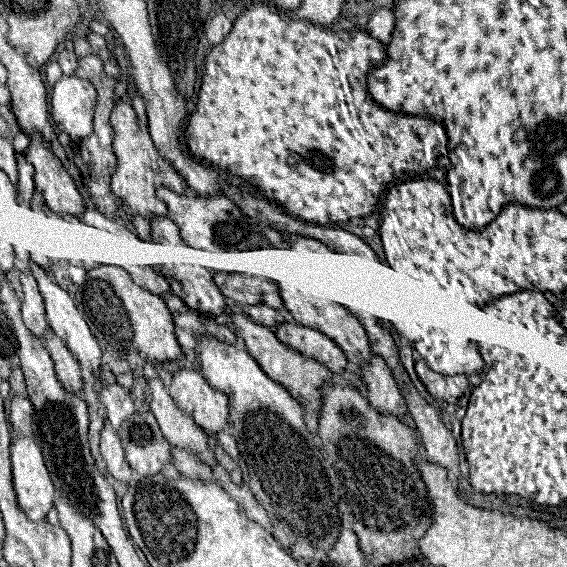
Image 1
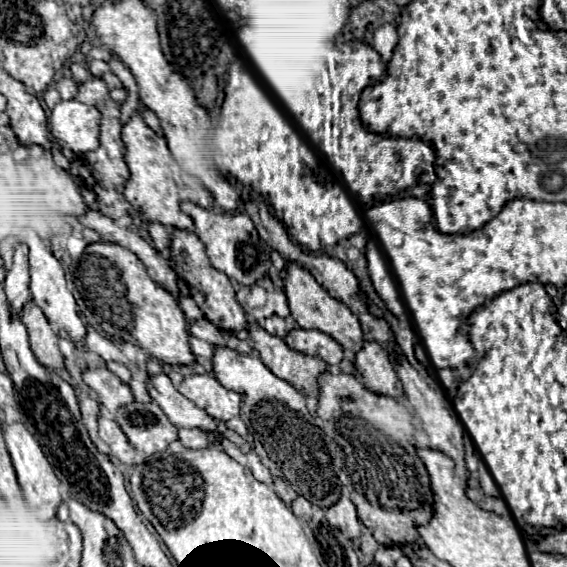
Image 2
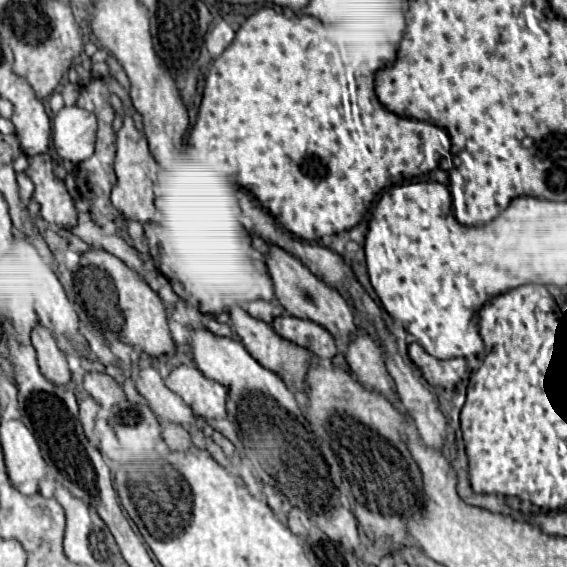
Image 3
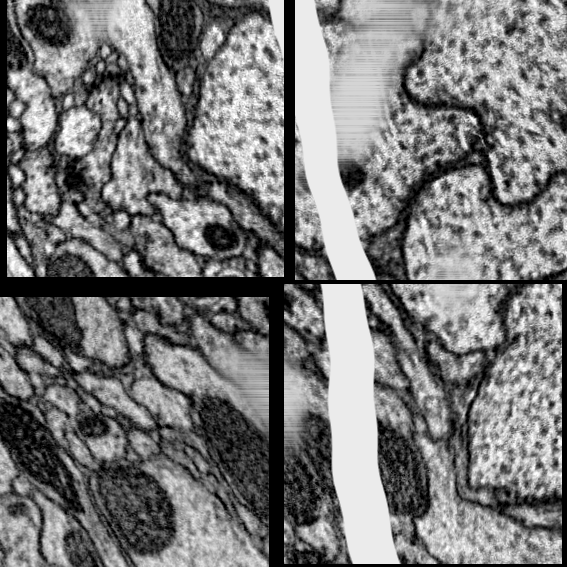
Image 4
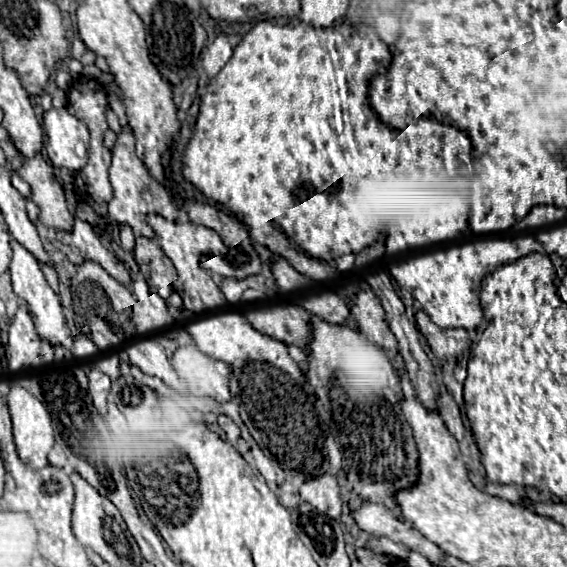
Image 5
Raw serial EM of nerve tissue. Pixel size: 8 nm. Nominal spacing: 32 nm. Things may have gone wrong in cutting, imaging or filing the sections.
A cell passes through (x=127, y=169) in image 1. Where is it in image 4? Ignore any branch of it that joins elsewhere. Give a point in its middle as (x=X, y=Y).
(x=136, y=175)

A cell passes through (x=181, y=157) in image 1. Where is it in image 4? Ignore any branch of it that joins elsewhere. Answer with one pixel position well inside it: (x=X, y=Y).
(x=128, y=24)

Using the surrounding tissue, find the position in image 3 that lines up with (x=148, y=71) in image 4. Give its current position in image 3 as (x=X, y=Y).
(x=144, y=69)

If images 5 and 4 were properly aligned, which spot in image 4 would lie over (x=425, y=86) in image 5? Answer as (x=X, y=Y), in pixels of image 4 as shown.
(x=452, y=62)

